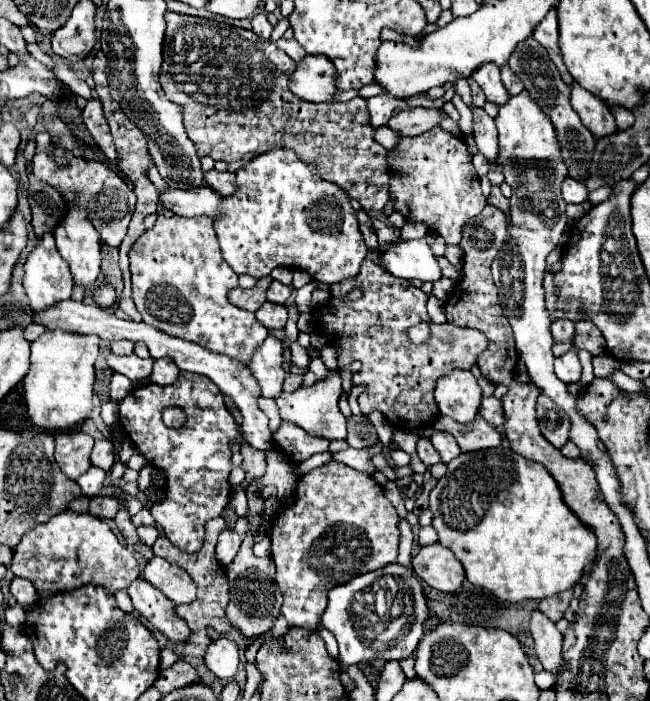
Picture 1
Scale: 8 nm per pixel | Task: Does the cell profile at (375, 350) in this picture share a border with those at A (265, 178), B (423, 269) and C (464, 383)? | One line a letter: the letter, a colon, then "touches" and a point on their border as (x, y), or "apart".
A: touches (353, 275)
B: touches (393, 274)
C: touches (436, 384)

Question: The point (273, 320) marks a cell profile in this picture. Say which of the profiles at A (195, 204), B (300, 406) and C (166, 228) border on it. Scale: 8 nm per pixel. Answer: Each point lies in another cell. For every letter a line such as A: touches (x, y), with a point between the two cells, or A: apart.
A: apart
B: apart
C: touches (260, 322)

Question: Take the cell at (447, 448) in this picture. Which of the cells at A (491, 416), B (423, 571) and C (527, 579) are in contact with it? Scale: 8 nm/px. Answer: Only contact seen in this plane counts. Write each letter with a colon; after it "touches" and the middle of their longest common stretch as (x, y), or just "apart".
A: apart
B: apart
C: touches (454, 458)

